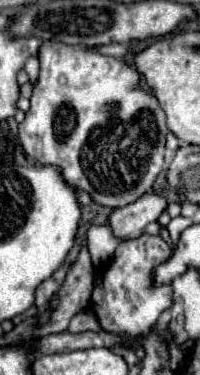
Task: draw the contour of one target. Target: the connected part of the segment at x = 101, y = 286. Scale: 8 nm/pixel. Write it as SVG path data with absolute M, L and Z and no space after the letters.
M141 235L133 241L123 241L115 249L109 267L97 275L91 311L97 315L99 325L111 333L123 333L127 337L145 337L155 327L159 315L173 303L171 285L155 285L155 269L169 261L173 249L157 235Z

